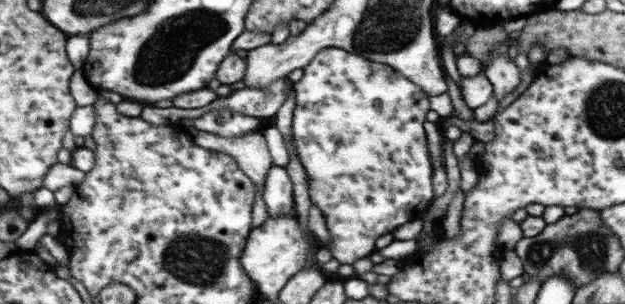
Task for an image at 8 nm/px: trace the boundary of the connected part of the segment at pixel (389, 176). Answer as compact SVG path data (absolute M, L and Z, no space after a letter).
M324 48L303 70L302 78L293 84L296 99L292 117L293 152L299 158L301 166L305 168L310 200L321 210L327 228L331 232L331 238L333 238L331 252L333 252L335 260L339 260L341 264L353 264L355 260L365 258L375 250L375 242L379 236L393 234L395 226L423 218L423 212L427 212L429 204L433 202L433 196L435 196L433 186L431 186L433 162L431 162L431 154L429 154L429 146L427 146L428 142L425 138L425 130L423 130L425 114L429 110L429 96L420 85L413 84L413 81L409 80L403 73L397 72L392 65L370 61L360 54L350 53L345 49Z

